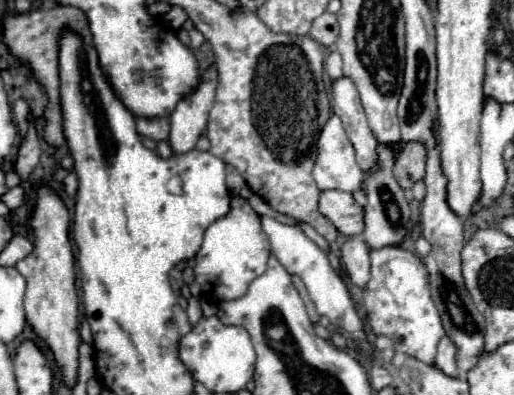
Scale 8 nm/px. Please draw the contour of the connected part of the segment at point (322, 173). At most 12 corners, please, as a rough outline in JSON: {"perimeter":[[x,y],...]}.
{"perimeter":[[336,114],[316,142],[320,190],[356,192],[364,172]]}

